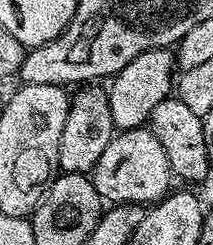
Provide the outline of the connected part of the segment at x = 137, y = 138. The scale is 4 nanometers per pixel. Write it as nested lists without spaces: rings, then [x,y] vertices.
[[[148,127],[126,129],[118,132],[103,147],[103,155],[99,155],[99,163],[95,163],[91,178],[99,196],[113,205],[152,206],[162,201],[170,192],[169,184],[175,181],[171,171],[171,163],[167,163],[167,155],[159,139],[155,139]]]

